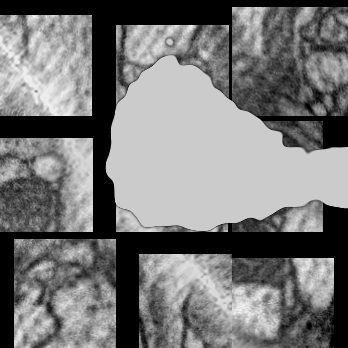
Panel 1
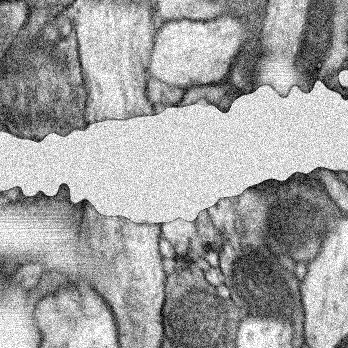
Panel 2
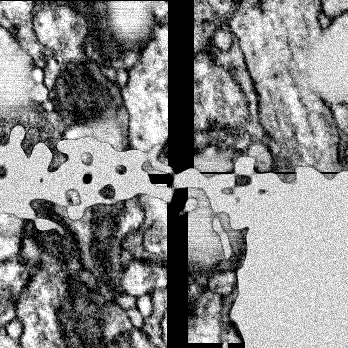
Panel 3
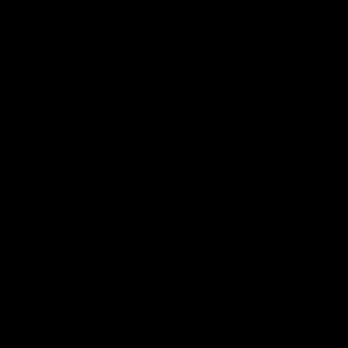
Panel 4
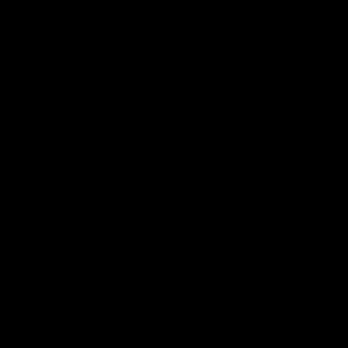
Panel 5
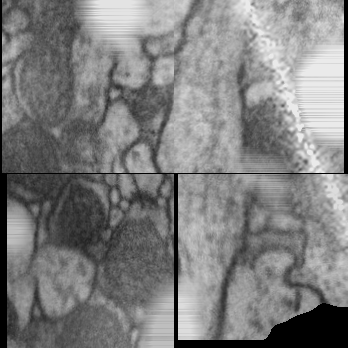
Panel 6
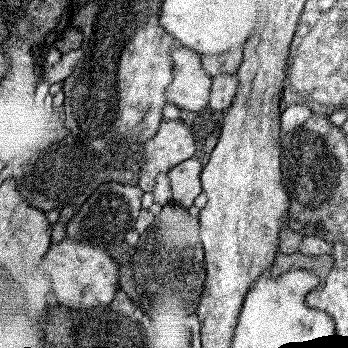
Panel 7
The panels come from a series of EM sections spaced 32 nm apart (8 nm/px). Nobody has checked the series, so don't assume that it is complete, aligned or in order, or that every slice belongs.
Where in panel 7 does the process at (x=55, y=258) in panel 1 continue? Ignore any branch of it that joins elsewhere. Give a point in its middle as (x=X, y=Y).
(x=287, y=239)

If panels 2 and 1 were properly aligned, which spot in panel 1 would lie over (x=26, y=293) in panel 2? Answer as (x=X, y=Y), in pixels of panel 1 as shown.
(x=42, y=284)

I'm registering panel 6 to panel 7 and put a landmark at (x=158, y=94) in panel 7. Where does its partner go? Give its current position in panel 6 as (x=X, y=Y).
(x=104, y=78)

